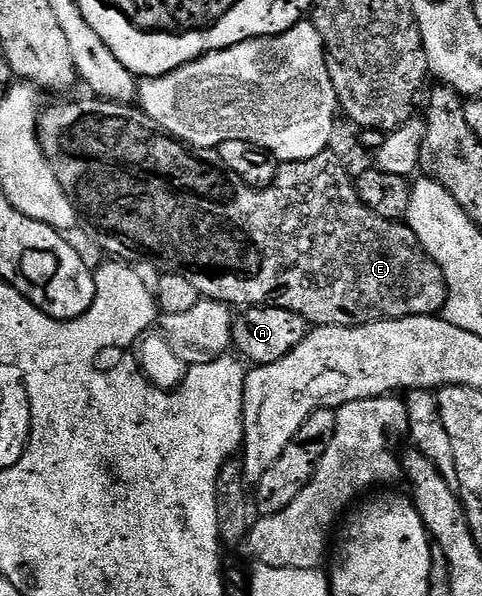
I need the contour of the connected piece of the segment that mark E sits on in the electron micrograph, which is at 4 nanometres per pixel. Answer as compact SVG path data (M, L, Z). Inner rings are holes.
M89 98L78 100L75 104L58 104L55 108L47 107L40 116L38 141L42 152L46 155L49 171L54 171L53 179L59 188L70 197L76 205L77 211L82 212L102 232L110 232L102 240L102 248L111 252L114 258L130 258L151 260L156 267L162 268L163 273L178 272L192 286L196 286L199 297L208 300L219 300L222 304L231 306L266 306L292 310L303 316L314 326L327 324L328 326L360 326L381 320L399 320L413 316L437 316L446 304L446 283L440 266L425 252L410 229L410 225L397 220L380 218L380 214L372 214L368 206L358 196L358 190L352 176L346 173L340 157L334 150L327 150L316 154L316 158L307 160L291 160L283 163L278 169L276 178L266 188L249 188L220 158L217 150L212 148L191 148L168 135L158 123L143 112L141 107L131 106L117 100Z

